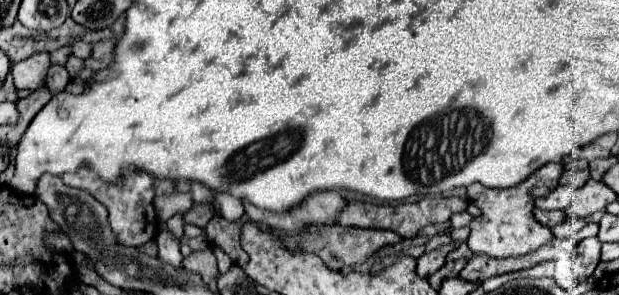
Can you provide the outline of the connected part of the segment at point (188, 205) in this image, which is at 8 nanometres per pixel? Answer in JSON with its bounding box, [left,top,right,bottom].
[153,180,193,222]

